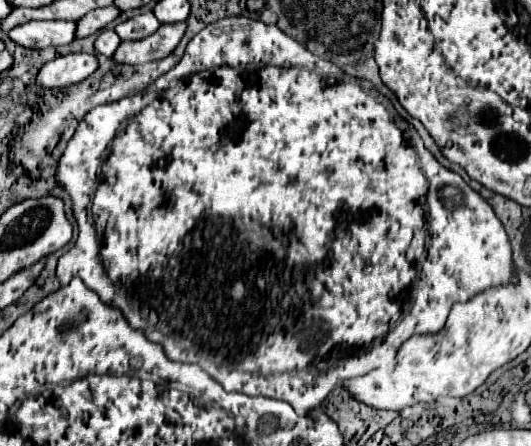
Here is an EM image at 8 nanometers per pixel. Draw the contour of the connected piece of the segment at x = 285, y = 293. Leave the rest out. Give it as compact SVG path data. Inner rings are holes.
M231 16L231 18L225 18L225 20L217 20L217 22L213 22L213 24L209 24L209 26L205 26L205 28L203 28L203 30L201 30L201 32L199 32L199 34L197 34L197 36L195 36L195 38L193 38L193 40L191 40L191 42L189 42L189 44L187 44L187 50L185 50L185 54L183 54L183 58L181 58L181 62L179 62L179 64L177 64L177 66L175 66L175 68L171 68L171 70L169 70L169 74L165 74L165 76L161 76L161 78L159 78L159 82L157 82L157 80L155 80L155 82L153 82L153 84L151 84L151 86L147 86L147 88L145 88L145 90L141 90L141 94L137 94L137 96L125 96L125 98L121 98L121 100L117 100L117 102L111 102L111 104L103 104L103 106L97 106L97 108L93 108L93 110L91 110L91 112L89 112L89 114L87 114L87 116L85 116L85 118L83 118L83 122L81 122L81 124L79 124L79 128L77 128L77 130L75 130L75 136L73 136L73 138L71 138L71 140L69 140L69 144L67 144L67 150L65 150L65 152L63 152L63 156L61 156L61 162L59 162L59 168L57 168L57 180L59 180L59 182L61 182L61 186L63 186L63 188L65 188L65 190L67 190L67 192L69 192L69 196L71 196L71 200L73 200L73 210L75 210L75 218L77 218L77 222L79 222L79 238L77 238L77 242L75 242L75 246L73 246L73 248L71 248L71 250L69 250L69 252L65 252L65 254L63 254L63 256L61 256L61 258L59 258L59 264L57 264L57 278L59 278L59 282L61 282L61 284L69 284L69 282L71 282L71 278L73 278L73 276L79 276L79 278L81 278L81 280L83 280L83 282L85 282L85 284L87 284L87 286L89 286L89 288L91 288L91 290L95 290L95 292L97 292L97 294L99 294L99 298L101 298L101 300L103 300L103 302L111 302L111 304L113 304L113 306L117 306L117 308L119 308L119 310L121 310L121 312L123 312L123 300L125 300L125 298L127 298L127 296L125 296L125 294L117 294L117 288L119 288L119 290L121 290L121 292L131 292L131 296L129 296L129 298L137 298L137 300L135 300L135 302L133 302L133 310L137 310L137 312L135 312L135 314L125 314L125 318L127 318L127 320L129 320L129 322L131 322L131 326L133 326L133 328L139 328L139 330L143 330L143 332L145 332L145 336L147 336L147 338L149 338L149 340L153 340L153 342L157 342L157 344L161 344L161 346L163 346L163 348L165 348L165 354L167 354L167 358L169 358L169 360L175 360L175 362L187 362L187 364L199 364L199 366L203 366L203 368L205 368L205 372L207 372L207 374L209 374L209 376L211 376L211 378L215 378L215 380L217 380L217 382L219 382L219 384L221 384L221 386L223 386L223 388L225 388L225 390L227 390L227 392L233 392L233 390L237 390L237 392L245 392L245 394L249 394L249 396L265 396L265 398L273 398L273 400L285 400L285 402L289 402L289 404L291 404L291 406L293 406L293 408L295 408L295 410L297 410L297 412L299 412L299 414L305 414L305 412L307 412L307 410L313 410L313 408L317 408L317 406L319 406L319 404L321 404L321 402L323 402L323 400L325 400L325 398L327 398L327 394L329 394L329 392L331 392L331 390L333 390L333 388L335 388L335 386L337 386L337 384L341 384L341 382L343 382L343 380L347 380L347 378L357 378L357 376L365 376L365 374L367 374L367 372L369 372L369 370L373 370L373 368L377 368L377 364L379 364L379 360L383 360L383 358L389 358L389 356L393 356L393 354L395 354L395 352L397 352L397 348L399 348L399 346L401 346L401 344L403 344L403 342L405 342L405 340L407 340L407 338L411 338L411 336L413 336L413 334L425 334L425 332L439 332L439 330L441 330L441 328L443 328L443 324L445 324L445 320L447 320L447 314L449 314L449 310L451 310L451 306L453 306L453 304L455 304L455 302L465 302L465 300L469 300L469 298L471 298L471 296L475 296L475 294L477 294L477 292L481 292L481 290L485 290L485 288L491 288L491 286L497 286L497 284L507 284L507 282L513 282L513 280L515 280L515 274L513 274L513 258L511 258L511 246L509 246L509 238L507 238L507 234L505 234L505 230L503 230L503 224L501 224L501 222L499 222L499 220L497 220L497 216L495 216L495 212L493 212L493 210L491 210L491 206L489 206L489 204L487 204L487 202L485 202L485 200L483 200L483 198L481 198L481 196L479 196L479 194L477 194L477 192L475 192L475 190L471 190L471 188L469 188L469 186L467 186L467 182L465 182L465 180L463 180L463 178L461 178L461 176L459 176L459 174L455 174L455 172L451 172L451 170L447 170L447 168L443 168L443 166L441 166L441 164L439 164L439 162L437 162L437 160L435 160L435 158L433 158L433 154L431 154L431 152L429 152L429 150L425 150L425 146L419 146L419 148L417 148L417 152L415 152L415 150L413 150L413 142L411 142L411 136L409 136L409 132L407 132L407 130L409 130L409 128L411 128L411 124L409 124L409 122L407 122L407 120L403 120L403 118L401 118L401 116L399 116L399 114L397 114L397 112L395 112L395 108L393 108L393 106L391 106L391 104L389 104L389 100L387 100L387 98L385 98L385 96L381 96L381 94L379 94L379 92L377 92L377 90L375 90L375 88L374 88L374 87L373 87L373 86L372 86L372 84L371 84L371 83L370 83L370 82L368 82L368 81L366 81L366 80L363 80L363 79L360 79L360 80L357 80L357 78L353 78L353 76L347 76L347 74L343 74L343 72L340 72L340 71L339 71L339 69L338 69L338 67L337 67L337 66L335 66L335 64L333 64L333 63L332 63L332 62L329 62L329 61L328 61L328 60L325 60L325 59L322 59L322 58L320 58L320 57L318 57L318 56L316 56L316 55L314 55L314 54L313 54L313 53L311 53L311 52L310 52L310 51L307 51L307 48L306 48L306 46L301 46L301 44L299 44L299 42L295 42L295 40L293 40L293 38L289 38L289 36L287 36L287 34L283 34L283 32L281 32L281 30L279 30L279 28L277 28L277 26L273 26L273 24L263 24L263 22L259 22L259 20L253 20L253 18L247 18L247 16ZM103 152L105 152L105 154L107 154L107 158L105 158L105 162L103 162L103 158L101 158L101 154L103 154ZM425 194L427 194L427 206L429 206L429 236L431 236L431 240L429 240L429 250L427 250L427 258L425 258L425 262L423 262L423 266L421 266L421 268L417 268L417 262L419 262L419 258L421 258L421 256L423 256L423 250L425 250L425 236L427 236L427 206L425 206ZM355 252L357 252L357 254L363 254L363 256L365 256L365 254L367 254L367 256L365 256L365 258L363 258L363 256L361 256L361 258L359 258L359 260L357 260L357 258L355 258L355 256L353 256L353 254L355 254Z

